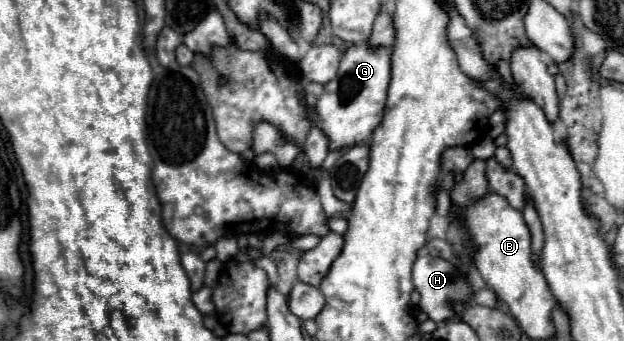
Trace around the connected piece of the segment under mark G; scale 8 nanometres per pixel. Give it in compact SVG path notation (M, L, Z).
M353 46L343 54L335 80L325 84L321 98L315 104L315 124L329 138L331 150L351 148L363 144L371 138L373 130L383 118L387 86L391 76L391 56L389 48L369 48Z

